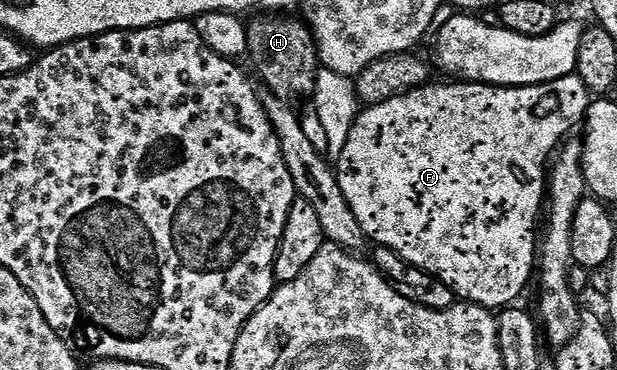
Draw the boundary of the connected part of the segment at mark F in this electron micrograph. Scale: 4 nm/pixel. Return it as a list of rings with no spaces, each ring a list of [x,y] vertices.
[[[570,74],[569,76],[561,76],[561,80],[553,80],[545,84],[537,84],[536,86],[487,86],[484,82],[461,82],[458,80],[443,80],[440,86],[428,84],[425,86],[418,86],[416,90],[410,90],[408,94],[402,95],[398,98],[390,98],[376,106],[366,107],[358,115],[355,123],[352,126],[352,131],[345,143],[344,152],[341,153],[341,158],[337,163],[337,177],[339,179],[339,187],[341,192],[345,192],[345,200],[349,200],[349,208],[353,208],[353,216],[357,216],[357,224],[361,224],[361,228],[366,232],[368,239],[375,246],[384,246],[393,252],[397,252],[397,256],[404,258],[411,266],[421,268],[427,274],[432,274],[437,280],[441,280],[449,288],[453,288],[456,299],[464,302],[471,302],[475,306],[486,306],[488,308],[507,308],[519,298],[519,293],[527,286],[527,281],[532,281],[533,275],[537,270],[537,228],[535,232],[535,221],[539,218],[539,209],[541,211],[545,206],[545,187],[548,185],[549,177],[549,163],[552,161],[553,155],[556,153],[557,147],[561,140],[566,139],[571,133],[571,126],[578,127],[580,123],[586,119],[587,109],[591,107],[593,95],[590,90],[585,88],[585,80],[581,80],[578,74]]]

